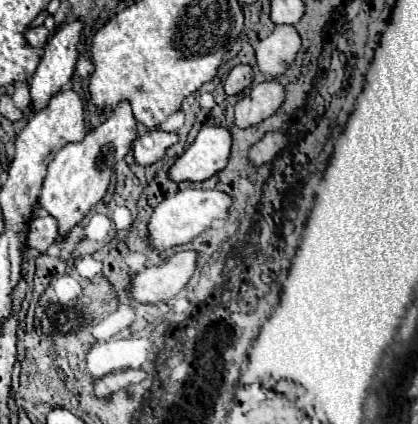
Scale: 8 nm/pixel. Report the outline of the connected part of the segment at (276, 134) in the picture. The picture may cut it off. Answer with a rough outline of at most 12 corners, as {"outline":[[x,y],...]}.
{"outline":[[282,130],[268,132],[250,148],[252,164],[260,166],[288,144]]}

